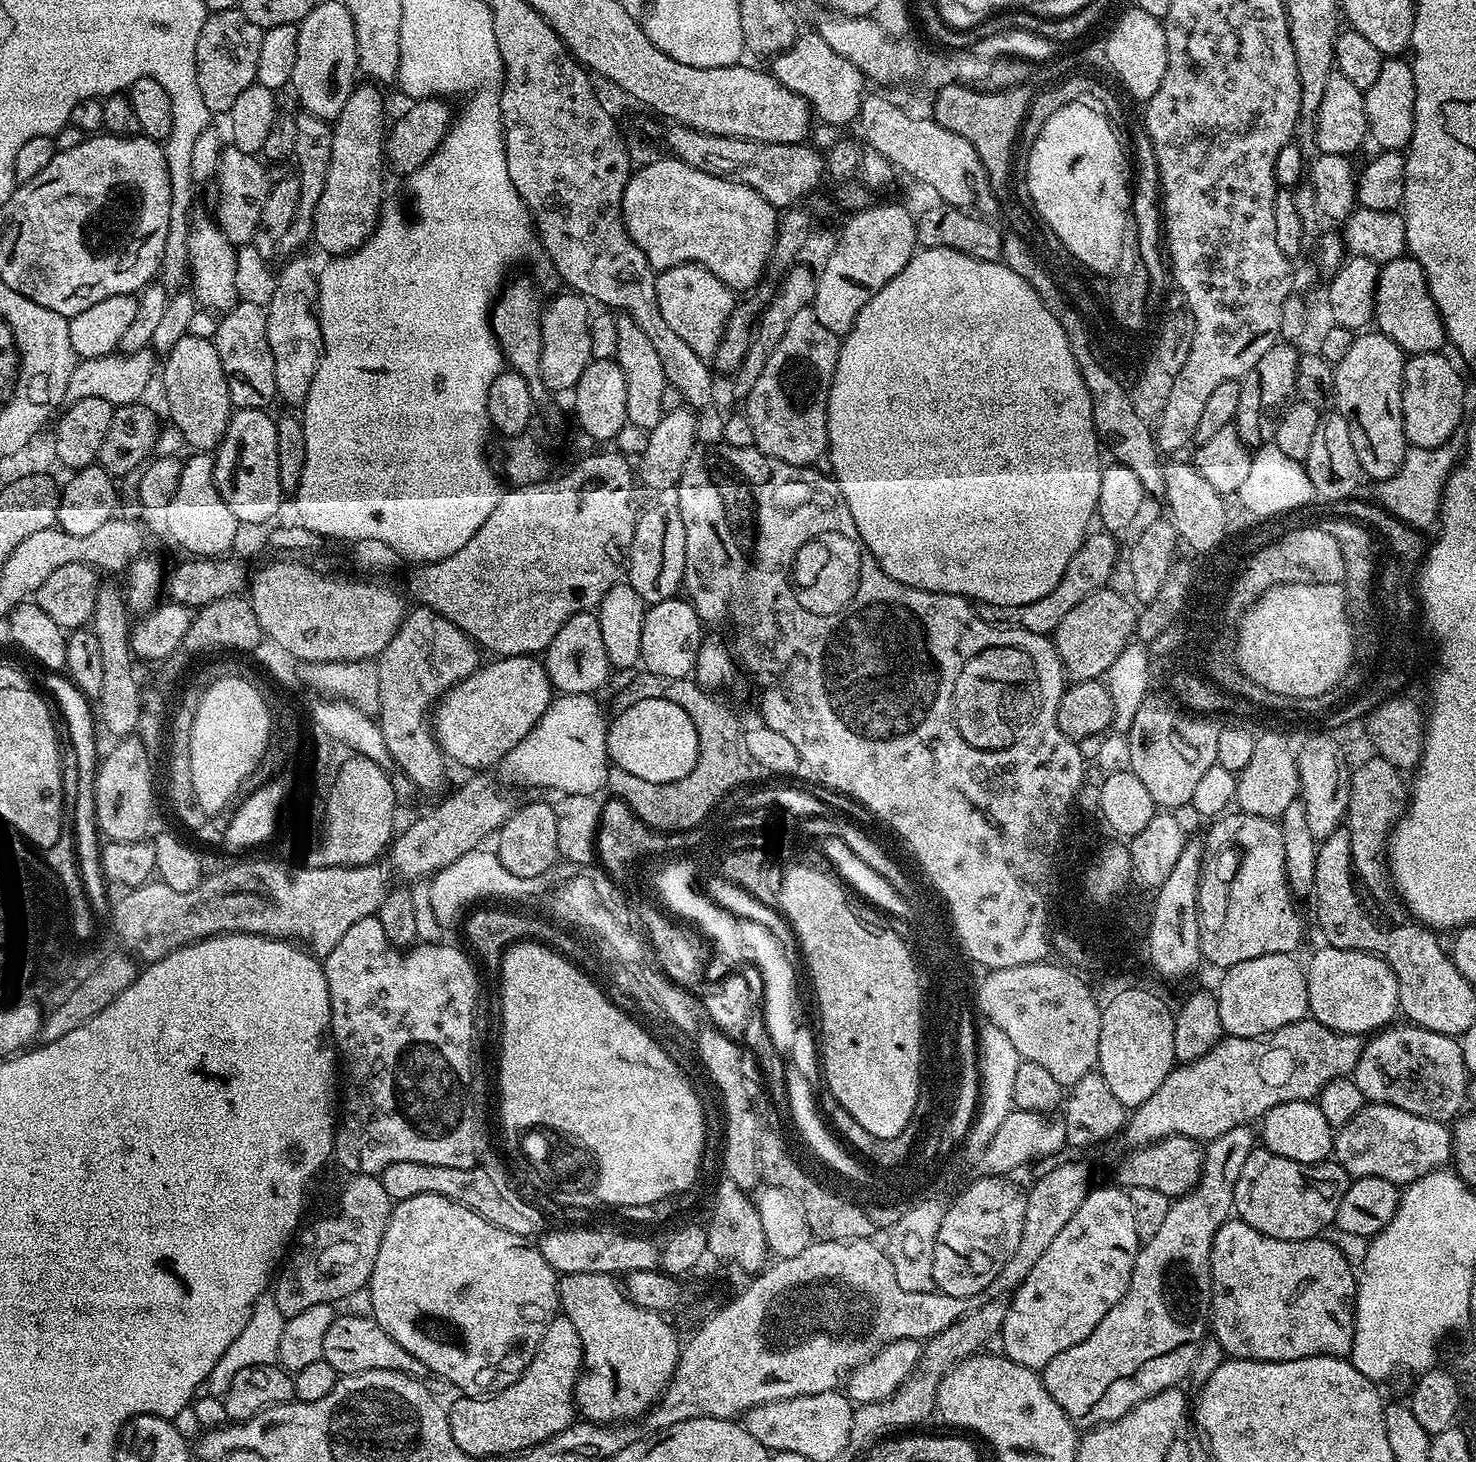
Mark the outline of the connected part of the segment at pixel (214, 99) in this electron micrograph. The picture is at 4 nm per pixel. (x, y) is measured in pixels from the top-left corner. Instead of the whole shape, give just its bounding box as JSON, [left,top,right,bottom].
[196,7,264,114]

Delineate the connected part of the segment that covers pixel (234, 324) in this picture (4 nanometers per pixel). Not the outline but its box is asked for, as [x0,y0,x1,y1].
[214,300,278,409]

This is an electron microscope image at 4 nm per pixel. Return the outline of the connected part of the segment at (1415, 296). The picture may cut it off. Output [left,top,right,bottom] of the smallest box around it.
[1375,254,1445,354]

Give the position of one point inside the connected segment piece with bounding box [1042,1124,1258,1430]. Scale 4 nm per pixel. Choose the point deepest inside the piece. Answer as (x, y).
(1148, 1342)

